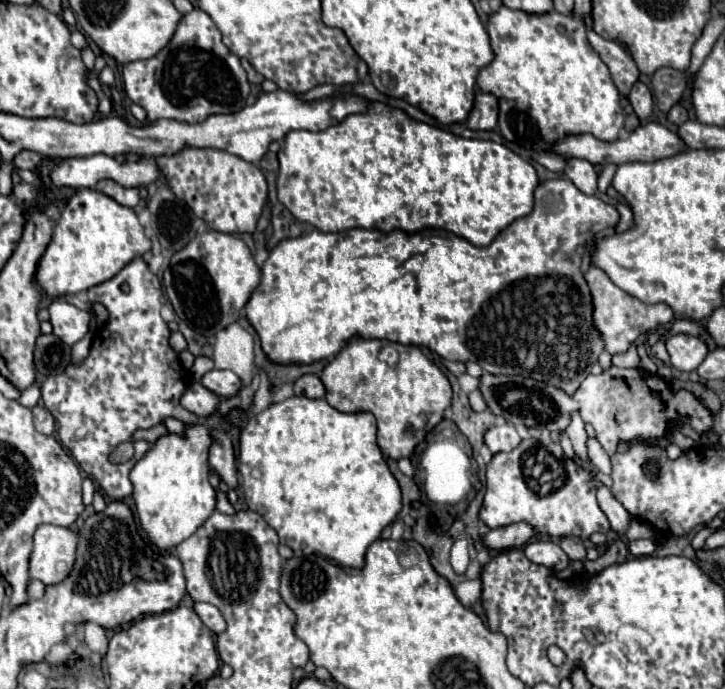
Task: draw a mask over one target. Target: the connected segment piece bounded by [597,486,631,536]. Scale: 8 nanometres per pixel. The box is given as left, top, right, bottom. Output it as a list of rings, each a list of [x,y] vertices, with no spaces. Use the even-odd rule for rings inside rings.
[[[599,486],[597,500],[599,500],[601,510],[607,514],[609,522],[611,522],[611,528],[619,536],[625,536],[625,532],[629,530],[629,524],[631,524],[631,514],[613,498],[613,494],[609,492],[607,486]]]

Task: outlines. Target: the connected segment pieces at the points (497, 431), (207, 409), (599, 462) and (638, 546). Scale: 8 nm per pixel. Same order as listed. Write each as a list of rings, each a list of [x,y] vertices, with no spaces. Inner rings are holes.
[[[499,424],[487,430],[485,434],[485,444],[489,446],[489,450],[493,454],[497,452],[509,452],[513,448],[517,448],[521,442],[521,436],[517,434],[513,424]]]
[[[191,382],[189,390],[181,398],[181,406],[205,420],[205,418],[217,414],[219,396],[213,394],[211,390],[207,390],[201,382]]]
[[[587,438],[587,458],[593,466],[597,466],[601,472],[609,474],[611,472],[611,462],[607,452],[603,450],[603,446],[599,444],[597,438]]]
[[[641,538],[641,540],[635,540],[629,544],[629,552],[633,556],[651,556],[655,550],[657,550],[657,542],[653,542],[653,540]]]

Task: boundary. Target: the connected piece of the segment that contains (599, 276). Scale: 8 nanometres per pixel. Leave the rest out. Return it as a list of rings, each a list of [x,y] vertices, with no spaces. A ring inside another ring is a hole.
[[[591,266],[585,272],[585,280],[589,282],[591,294],[593,294],[593,320],[597,322],[597,330],[601,330],[603,338],[605,338],[605,350],[609,354],[617,354],[617,352],[625,352],[635,340],[637,336],[655,330],[659,324],[669,324],[675,314],[667,304],[645,304],[639,298],[623,292],[621,288],[617,288],[611,278],[599,270],[597,266]]]

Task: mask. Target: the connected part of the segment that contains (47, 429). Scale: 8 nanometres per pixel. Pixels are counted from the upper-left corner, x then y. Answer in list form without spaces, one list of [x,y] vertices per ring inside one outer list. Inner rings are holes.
[[[37,404],[33,408],[33,422],[41,434],[53,434],[53,430],[55,430],[53,414],[49,410],[45,410],[45,406],[41,406],[41,404]]]

